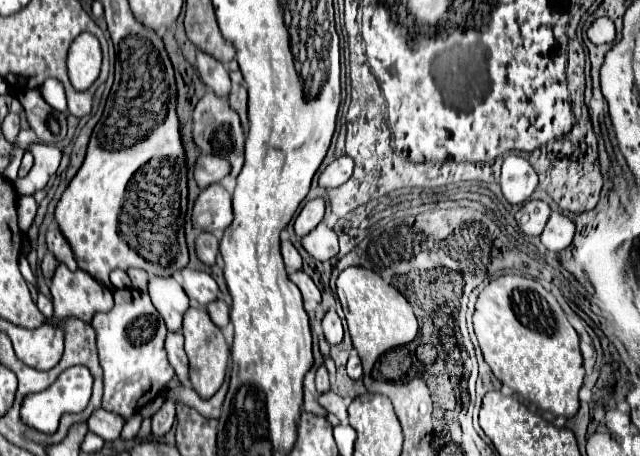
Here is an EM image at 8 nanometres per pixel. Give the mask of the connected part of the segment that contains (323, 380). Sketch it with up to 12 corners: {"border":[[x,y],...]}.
{"border":[[325,366],[317,370],[315,386],[319,394],[329,392]]}

